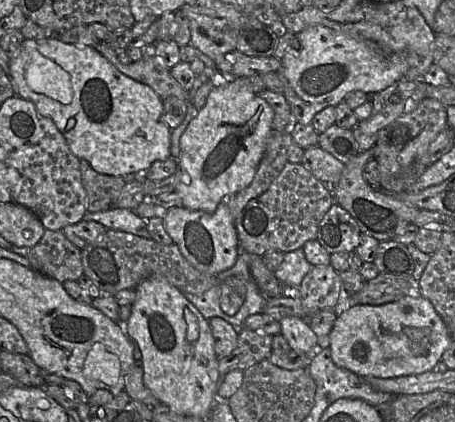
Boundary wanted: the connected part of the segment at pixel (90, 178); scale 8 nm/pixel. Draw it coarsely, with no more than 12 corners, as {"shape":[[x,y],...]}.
{"shape":[[85,159],[79,167],[87,211],[115,208],[123,177],[101,174]]}

